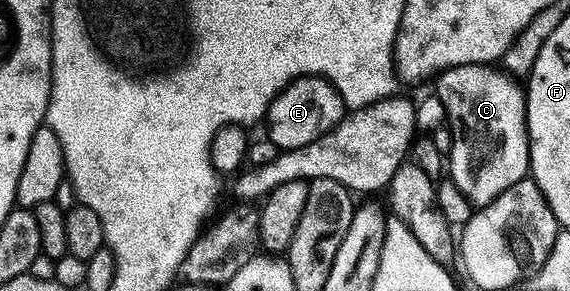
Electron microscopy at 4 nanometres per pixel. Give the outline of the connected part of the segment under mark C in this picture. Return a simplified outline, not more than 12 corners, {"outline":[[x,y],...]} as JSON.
{"outline":[[492,64],[435,79],[450,178],[476,208],[530,170],[526,90]]}

